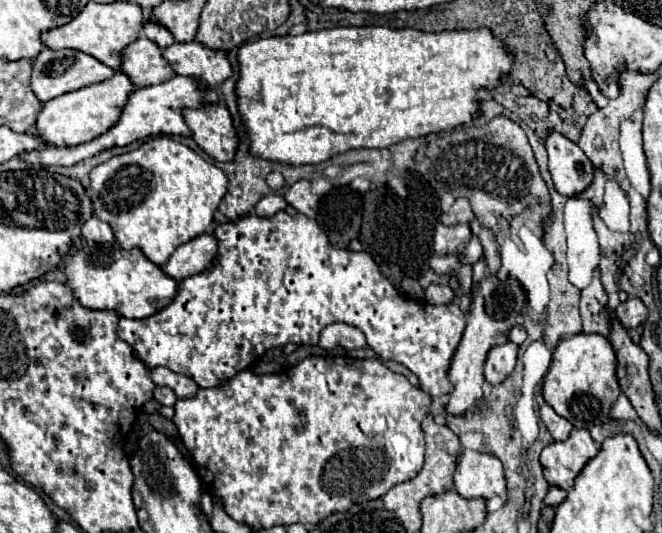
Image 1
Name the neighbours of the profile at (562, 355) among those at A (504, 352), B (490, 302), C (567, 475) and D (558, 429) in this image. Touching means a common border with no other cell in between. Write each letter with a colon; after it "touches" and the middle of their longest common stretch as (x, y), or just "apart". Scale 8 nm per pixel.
A: apart
B: apart
C: touches (581, 428)
D: touches (557, 413)

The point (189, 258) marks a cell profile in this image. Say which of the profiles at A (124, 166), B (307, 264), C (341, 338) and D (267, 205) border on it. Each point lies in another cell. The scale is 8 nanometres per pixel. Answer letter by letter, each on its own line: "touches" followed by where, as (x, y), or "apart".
A: touches (185, 242)
B: touches (210, 264)
C: apart
D: apart

